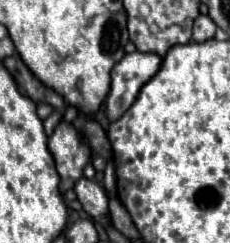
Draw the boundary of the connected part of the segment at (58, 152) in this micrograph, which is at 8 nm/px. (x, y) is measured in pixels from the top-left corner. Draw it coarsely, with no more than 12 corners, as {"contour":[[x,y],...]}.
{"contour":[[69,122],[49,138],[49,152],[61,178],[71,190],[89,162],[89,148]]}

